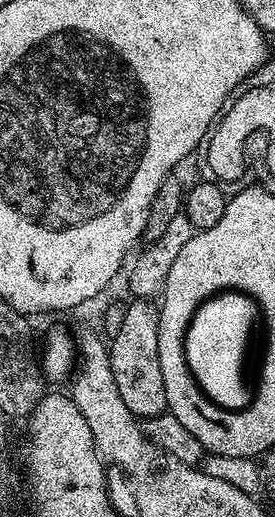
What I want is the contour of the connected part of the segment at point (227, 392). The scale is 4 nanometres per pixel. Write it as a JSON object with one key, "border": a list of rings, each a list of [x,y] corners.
{"border":[[[221,298],[221,302],[213,302],[213,306],[201,311],[190,334],[189,356],[193,358],[193,369],[197,370],[201,382],[205,382],[206,390],[225,405],[237,406],[245,402],[245,387],[241,386],[241,350],[251,317],[252,306],[245,299]]]}

